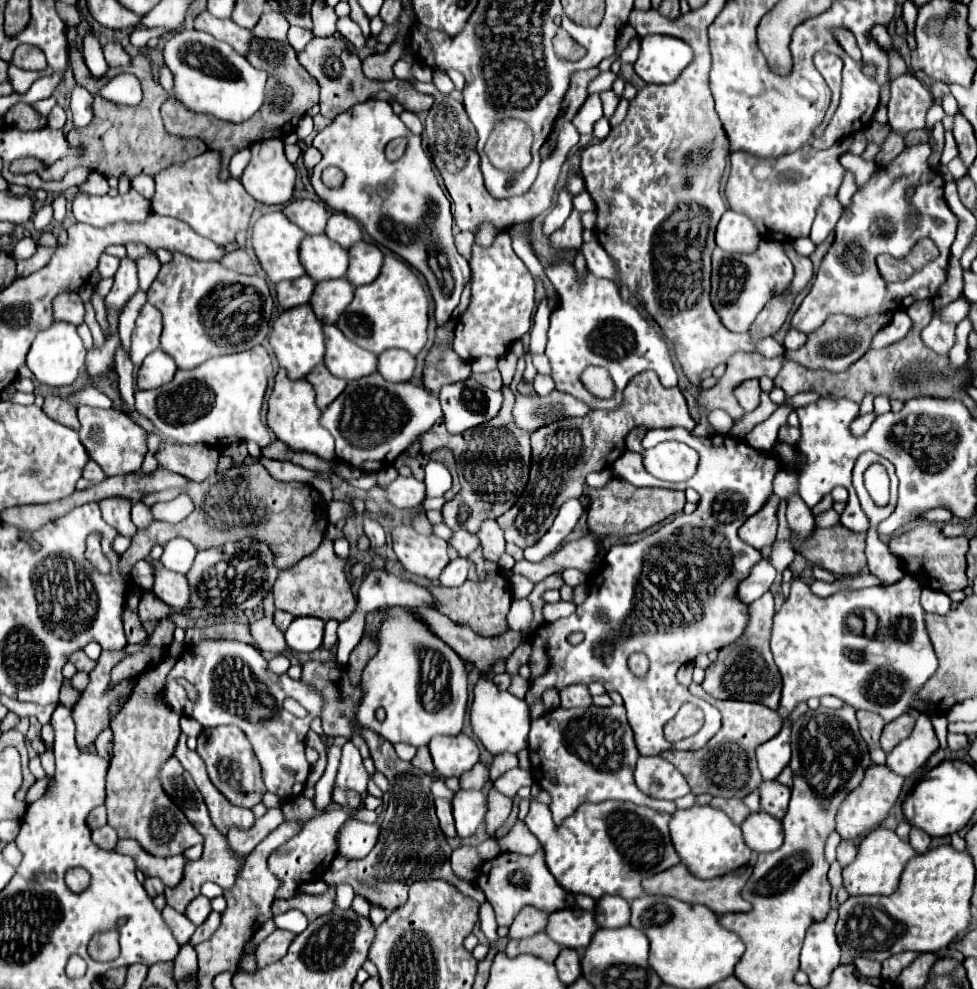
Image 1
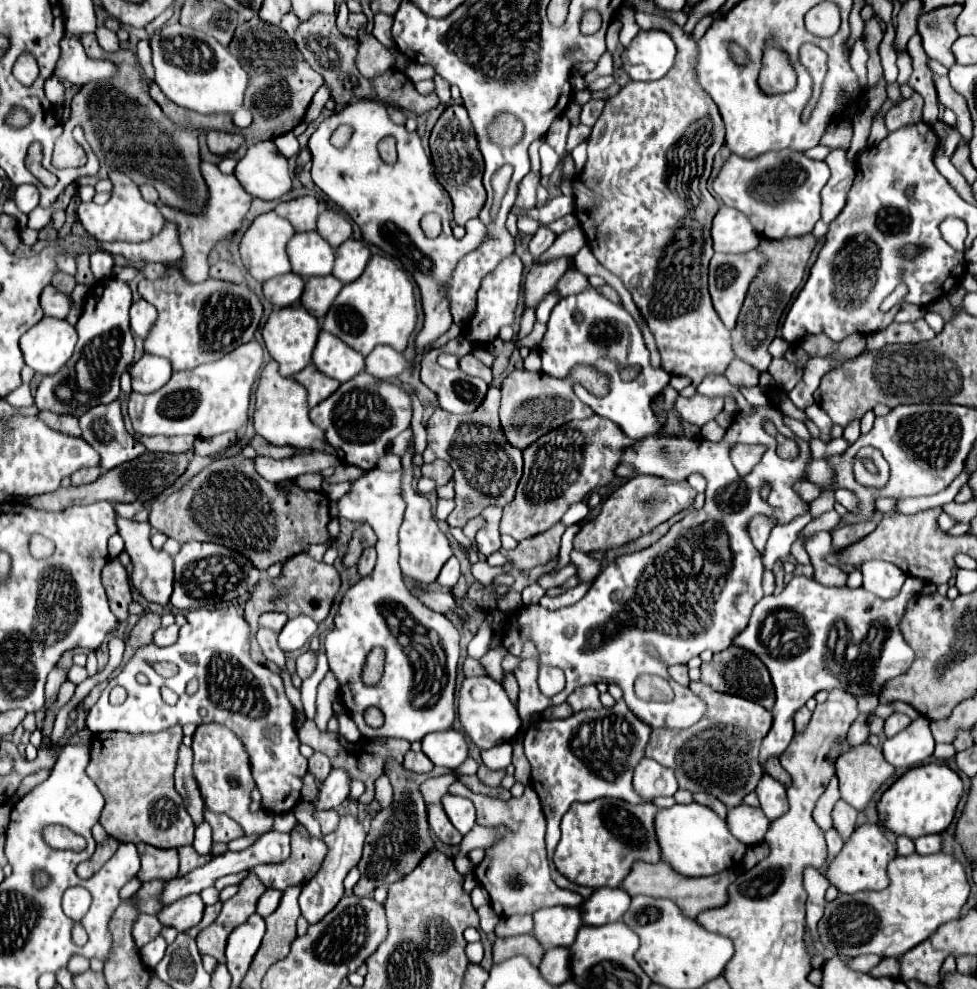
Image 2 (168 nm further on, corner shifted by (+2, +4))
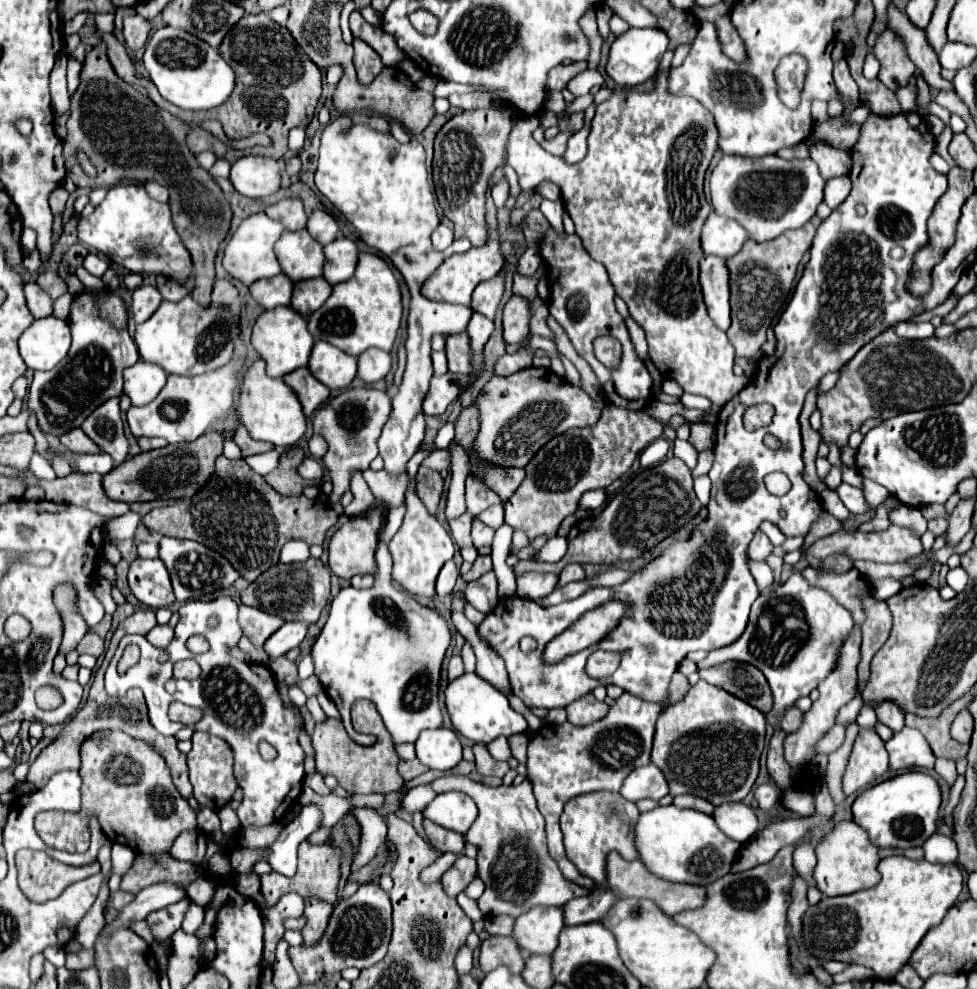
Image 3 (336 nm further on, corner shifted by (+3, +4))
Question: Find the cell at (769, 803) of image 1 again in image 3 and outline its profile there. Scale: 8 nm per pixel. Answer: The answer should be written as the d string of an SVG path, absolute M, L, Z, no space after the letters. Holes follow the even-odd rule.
M764 783L764 785L760 785L760 787L756 789L754 797L756 797L756 801L758 801L760 809L764 809L764 811L770 811L770 809L774 807L774 803L780 799L780 793L778 793L778 789L776 789L774 785L770 785L770 783Z

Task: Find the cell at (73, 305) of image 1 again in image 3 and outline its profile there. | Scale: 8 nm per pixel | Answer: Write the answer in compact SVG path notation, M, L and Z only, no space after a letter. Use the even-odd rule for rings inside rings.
M28 283L28 285L24 287L24 293L26 293L28 309L32 311L32 315L34 315L36 319L40 319L40 317L50 317L50 315L52 315L54 299L52 299L48 293L44 293L38 283Z

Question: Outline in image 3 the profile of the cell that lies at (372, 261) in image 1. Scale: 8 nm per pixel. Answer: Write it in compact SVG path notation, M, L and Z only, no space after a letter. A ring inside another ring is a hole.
M338 237L336 241L328 243L324 247L326 253L326 265L324 265L324 279L330 285L348 281L358 265L358 247L354 241L346 237Z

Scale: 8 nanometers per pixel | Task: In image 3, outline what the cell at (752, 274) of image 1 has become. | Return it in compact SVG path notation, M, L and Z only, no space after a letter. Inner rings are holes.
M706 255L700 261L704 303L712 321L726 331L730 327L730 269L722 257Z

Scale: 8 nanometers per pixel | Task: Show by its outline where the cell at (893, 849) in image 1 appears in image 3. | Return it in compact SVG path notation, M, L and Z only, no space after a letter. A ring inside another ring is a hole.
M854 821L836 823L836 827L830 829L824 835L822 843L816 847L816 857L818 857L818 863L814 869L814 879L816 879L816 887L824 895L830 895L830 897L850 895L860 889L870 889L880 881L880 873L876 869L880 863L878 847L870 841L868 833Z

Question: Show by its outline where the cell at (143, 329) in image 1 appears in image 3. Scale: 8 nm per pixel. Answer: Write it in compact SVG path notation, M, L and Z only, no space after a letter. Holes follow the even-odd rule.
M144 283L140 285L134 293L132 293L132 319L138 323L144 323L146 319L152 317L152 313L158 309L162 301L162 295L158 293L158 289L150 283Z

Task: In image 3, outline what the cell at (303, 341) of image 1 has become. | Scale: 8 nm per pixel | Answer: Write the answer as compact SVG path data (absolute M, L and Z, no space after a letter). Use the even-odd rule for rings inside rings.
M274 307L256 319L252 329L252 345L268 365L266 373L270 377L284 377L286 373L308 365L314 339L308 331L308 319L304 315L296 313L292 307Z

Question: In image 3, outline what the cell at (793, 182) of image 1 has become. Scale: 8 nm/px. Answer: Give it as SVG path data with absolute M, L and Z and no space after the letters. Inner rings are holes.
M724 155L710 177L712 207L716 213L740 221L746 227L750 239L768 241L784 231L800 229L806 225L816 207L822 203L826 179L820 175L818 165L812 159L782 159L778 155L766 155L758 159Z

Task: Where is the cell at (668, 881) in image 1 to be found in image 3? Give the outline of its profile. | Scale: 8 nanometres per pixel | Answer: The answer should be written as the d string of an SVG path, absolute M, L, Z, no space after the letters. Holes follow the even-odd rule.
M610 853L608 855L608 881L606 881L606 885L610 889L614 889L618 899L626 899L626 897L652 899L652 901L660 903L660 907L668 915L676 915L676 913L682 913L686 909L698 909L708 899L706 887L702 887L702 885L688 885L688 883L672 883L672 881L666 881L666 879L660 879L654 873L650 873L646 869L646 865L642 865L640 859L626 861L618 853Z

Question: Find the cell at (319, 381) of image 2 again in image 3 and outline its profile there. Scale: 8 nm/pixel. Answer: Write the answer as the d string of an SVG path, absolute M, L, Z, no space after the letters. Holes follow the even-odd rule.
M302 367L302 369L296 369L288 375L284 375L284 381L294 389L294 393L298 395L302 407L304 407L304 413L306 417L312 415L312 411L322 405L328 397L330 397L330 389L320 383L308 367Z

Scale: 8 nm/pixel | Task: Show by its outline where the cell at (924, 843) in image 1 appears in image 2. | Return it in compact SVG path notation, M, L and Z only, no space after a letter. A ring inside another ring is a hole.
M927 835L915 841L917 853L921 855L931 855L931 853L939 853L943 847L943 837L941 835Z

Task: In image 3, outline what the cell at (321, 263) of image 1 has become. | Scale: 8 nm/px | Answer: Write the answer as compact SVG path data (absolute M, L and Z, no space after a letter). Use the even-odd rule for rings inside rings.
M284 231L284 237L276 243L276 255L280 257L282 271L296 283L308 277L320 277L324 269L322 245L302 231Z

